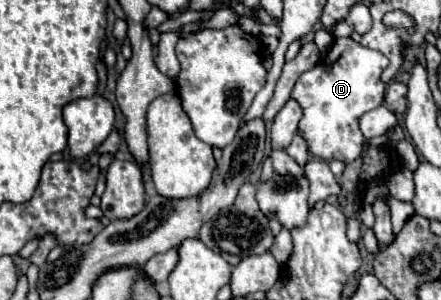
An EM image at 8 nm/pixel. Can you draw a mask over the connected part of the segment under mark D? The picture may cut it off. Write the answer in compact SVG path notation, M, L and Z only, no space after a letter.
M350 37L336 39L320 63L296 81L292 99L296 99L304 109L298 129L302 131L314 157L324 161L338 159L342 163L350 163L360 157L364 135L358 127L358 119L366 111L382 105L384 83L380 81L380 73L386 65L388 59L382 53L362 47Z

